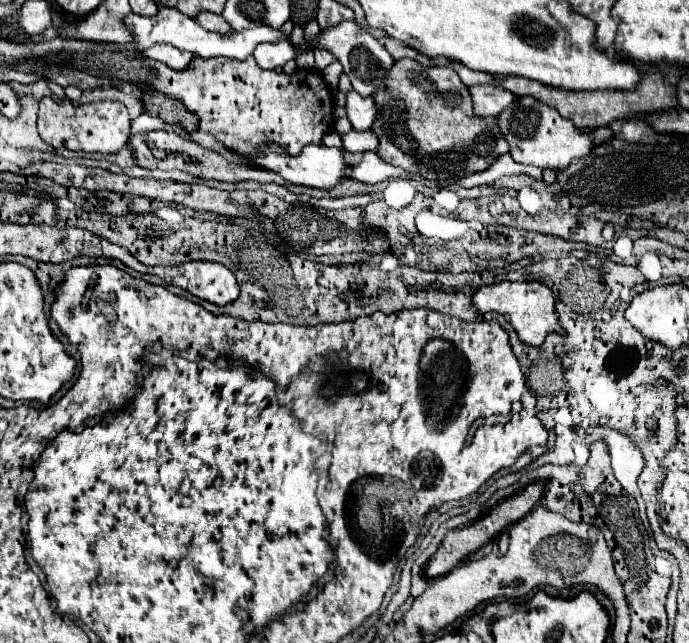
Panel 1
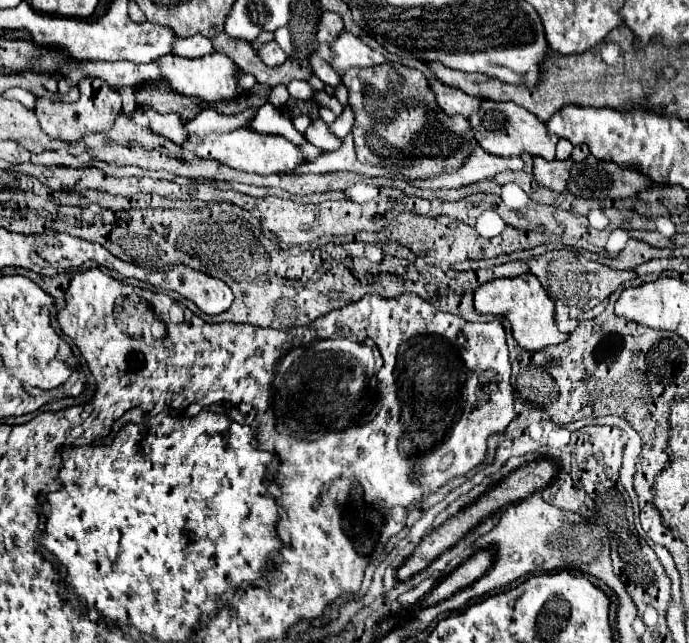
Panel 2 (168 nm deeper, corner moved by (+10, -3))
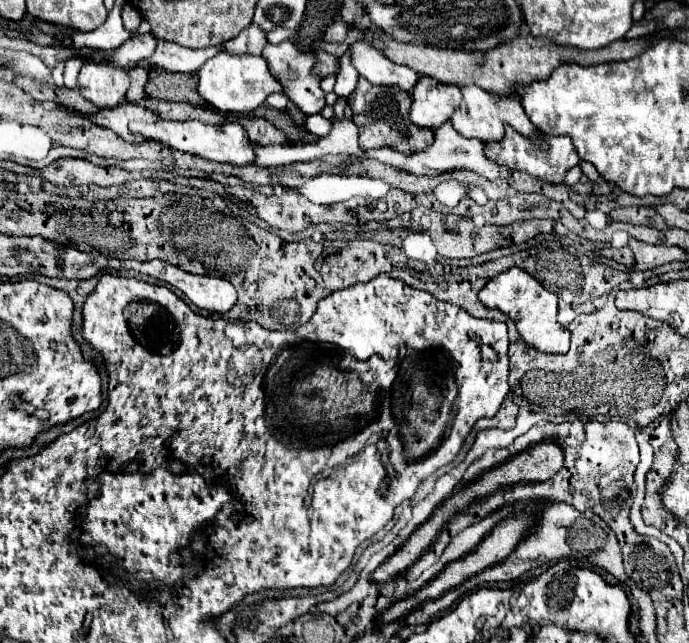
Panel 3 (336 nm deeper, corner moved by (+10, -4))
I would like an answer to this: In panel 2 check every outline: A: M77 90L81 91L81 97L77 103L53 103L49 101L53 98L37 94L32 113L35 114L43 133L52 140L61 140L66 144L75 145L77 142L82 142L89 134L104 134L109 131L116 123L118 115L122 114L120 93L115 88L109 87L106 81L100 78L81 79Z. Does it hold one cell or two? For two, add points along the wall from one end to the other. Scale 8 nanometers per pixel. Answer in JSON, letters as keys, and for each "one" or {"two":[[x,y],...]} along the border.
{"A":"one"}

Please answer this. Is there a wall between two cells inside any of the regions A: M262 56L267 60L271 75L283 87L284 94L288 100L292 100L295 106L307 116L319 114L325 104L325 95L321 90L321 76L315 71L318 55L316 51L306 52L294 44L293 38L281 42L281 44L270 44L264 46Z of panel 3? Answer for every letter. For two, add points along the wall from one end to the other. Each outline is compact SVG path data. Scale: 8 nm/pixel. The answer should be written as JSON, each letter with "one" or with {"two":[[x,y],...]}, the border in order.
{"A":"one"}

